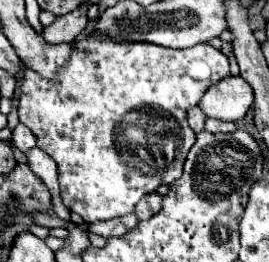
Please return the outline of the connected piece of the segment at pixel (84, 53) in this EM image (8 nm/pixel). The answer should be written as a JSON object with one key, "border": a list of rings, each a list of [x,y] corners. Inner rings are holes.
{"border":[[[92,32],[92,34],[86,34],[86,36],[78,38],[76,42],[72,42],[72,56],[68,58],[68,64],[64,64],[64,68],[60,68],[60,72],[56,72],[56,80],[48,80],[46,76],[40,76],[40,72],[32,72],[32,68],[26,68],[18,114],[20,114],[20,122],[24,126],[28,126],[32,130],[32,134],[36,136],[38,148],[42,148],[50,158],[56,160],[64,206],[68,210],[80,214],[82,220],[86,224],[90,224],[96,220],[110,220],[110,218],[132,212],[136,202],[144,194],[156,192],[156,188],[162,184],[162,176],[166,176],[166,170],[176,170],[176,178],[182,176],[182,166],[184,166],[186,154],[196,140],[196,134],[192,132],[192,128],[186,122],[186,112],[188,112],[188,108],[192,108],[200,102],[200,98],[204,96],[204,92],[210,86],[214,86],[218,80],[226,78],[228,74],[230,74],[228,58],[210,44],[200,44],[200,46],[194,46],[188,50],[172,50],[172,48],[164,48],[164,46],[156,46],[156,44],[148,44],[148,42],[114,42],[100,32],[98,34]]]}

